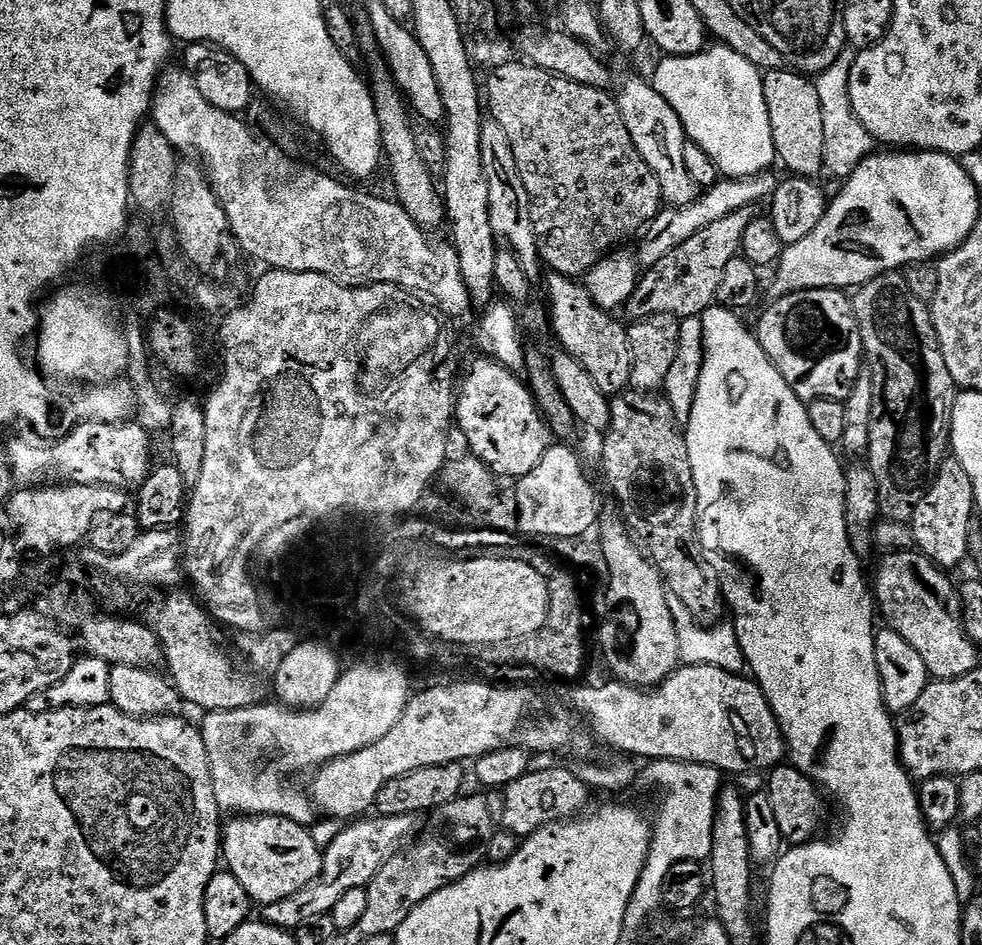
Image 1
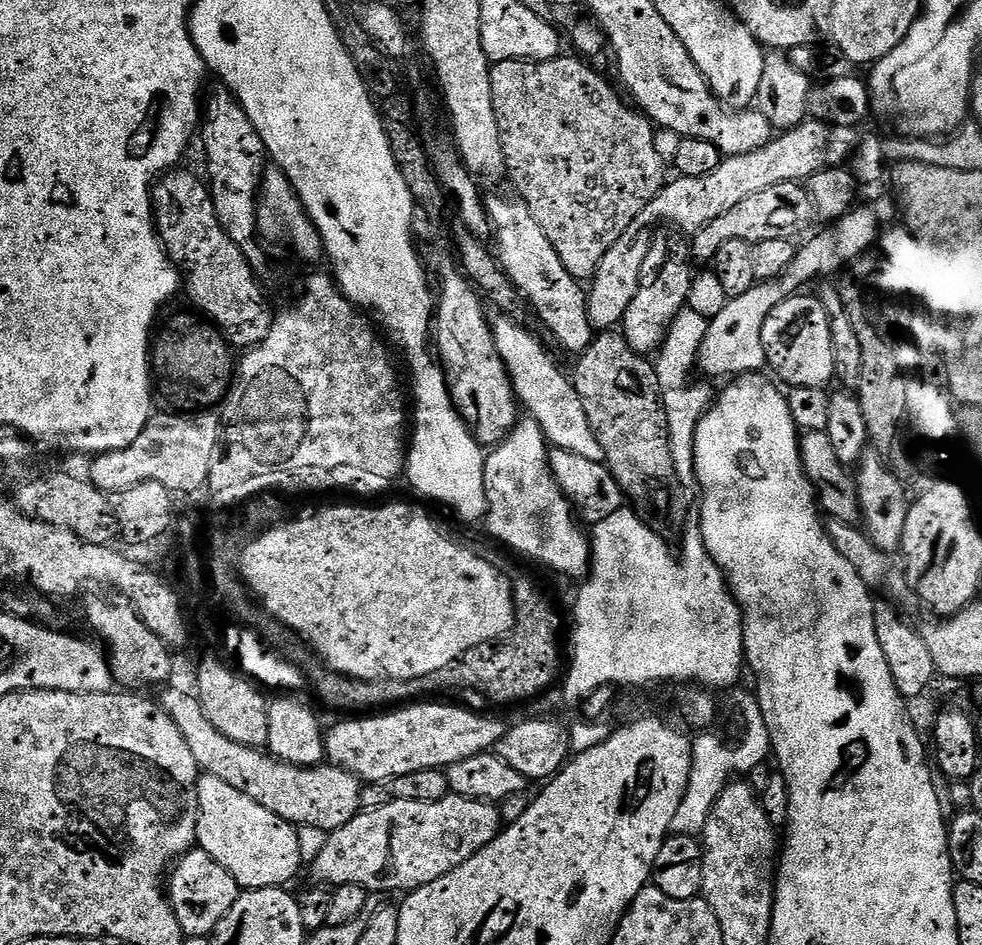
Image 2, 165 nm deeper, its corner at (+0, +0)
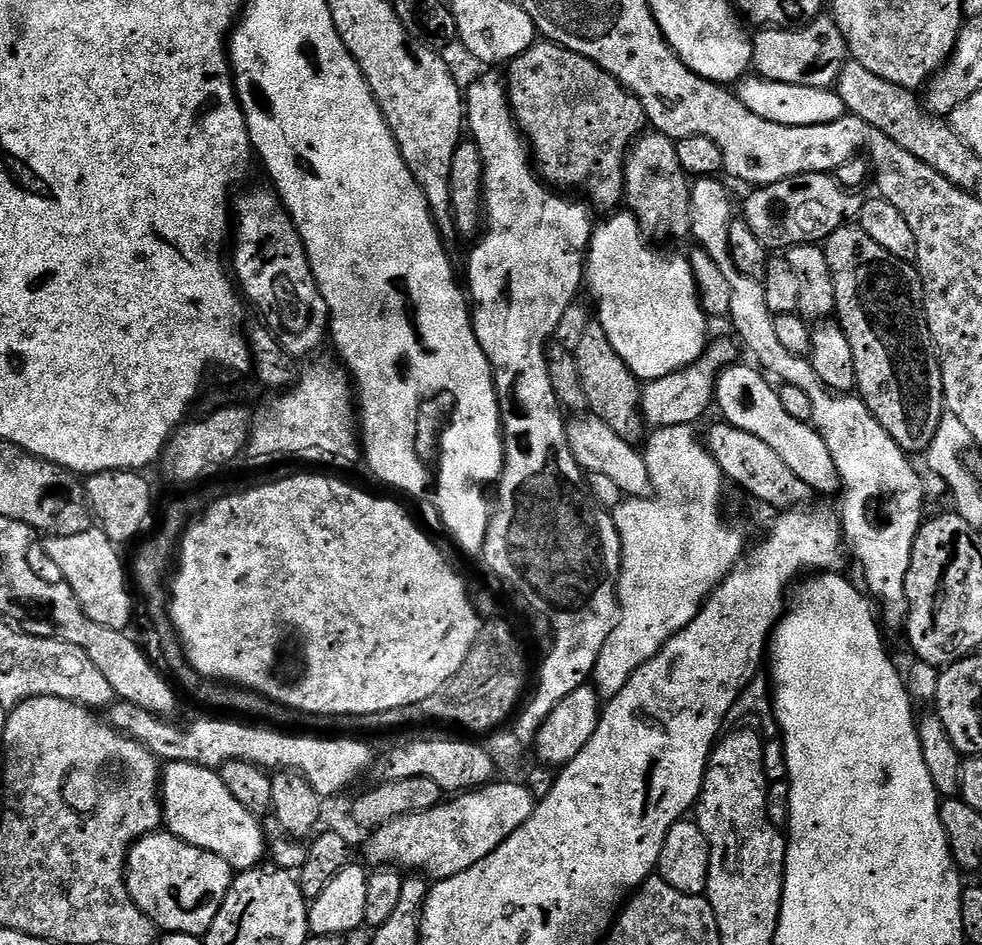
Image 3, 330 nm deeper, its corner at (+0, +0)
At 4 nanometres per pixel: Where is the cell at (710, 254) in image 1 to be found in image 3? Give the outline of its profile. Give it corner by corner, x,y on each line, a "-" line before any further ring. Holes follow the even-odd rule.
827,172
800,173
773,184
761,184
753,187
749,192
752,193
744,204
742,219
748,223
750,230
754,230
758,242
762,242
769,250
787,250
797,248
799,244
814,244
823,241
830,234
834,234
834,230
838,230
853,218
859,217
860,208
865,202
863,195
860,196
855,191
843,188
835,175

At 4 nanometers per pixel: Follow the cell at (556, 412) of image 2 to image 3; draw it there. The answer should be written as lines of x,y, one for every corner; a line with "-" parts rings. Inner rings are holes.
591,414
573,415
567,421
566,427
570,450
585,473
602,474
605,478
611,478
625,497
644,498
649,495
652,483
646,470
644,453
633,441
623,440
621,436
614,434
614,430
610,430
610,426
606,426
602,418

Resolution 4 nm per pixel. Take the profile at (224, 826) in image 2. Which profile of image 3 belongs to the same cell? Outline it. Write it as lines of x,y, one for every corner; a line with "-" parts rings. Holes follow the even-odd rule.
171,761
162,772
162,820
167,831
190,846
198,846
210,854
218,854
218,858
226,858
226,862
234,870
254,868
266,856
266,839
261,821
257,813
246,810
230,790
226,790
226,782
222,782
219,771
203,768
200,764

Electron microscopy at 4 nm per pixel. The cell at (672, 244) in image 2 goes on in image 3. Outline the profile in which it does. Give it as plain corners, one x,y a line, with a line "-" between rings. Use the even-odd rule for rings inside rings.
648,130
632,143
624,163
624,194
627,207
649,241
680,240
691,233
692,184
682,170
682,162
678,162
676,141
665,133

